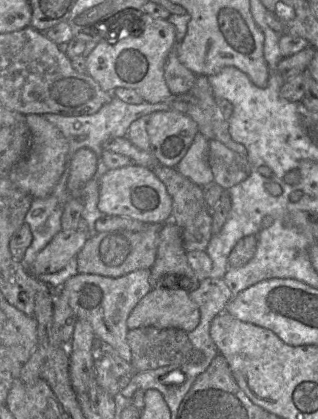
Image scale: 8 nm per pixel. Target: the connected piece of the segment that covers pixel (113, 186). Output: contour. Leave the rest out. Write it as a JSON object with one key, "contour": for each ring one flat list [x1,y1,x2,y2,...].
{"contour":[[131,163,106,170,99,178,98,209,104,215,129,217,145,224,164,224,171,220,172,199,164,183,149,167]]}

